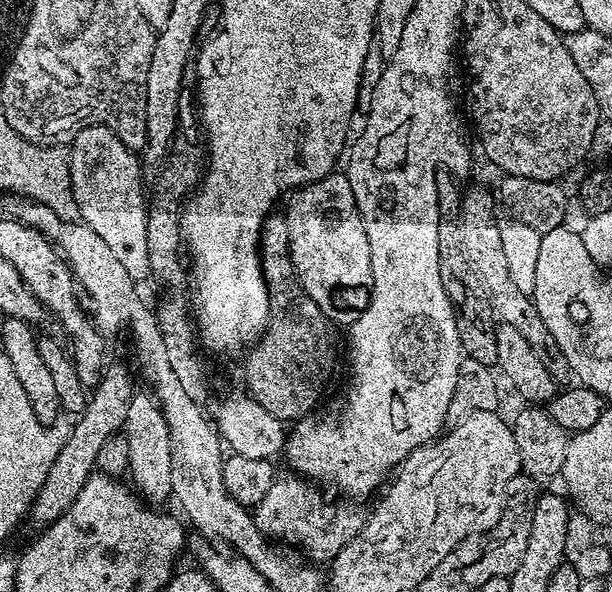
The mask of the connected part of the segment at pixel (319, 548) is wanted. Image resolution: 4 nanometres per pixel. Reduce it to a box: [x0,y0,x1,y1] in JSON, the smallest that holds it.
[252,473,367,565]

